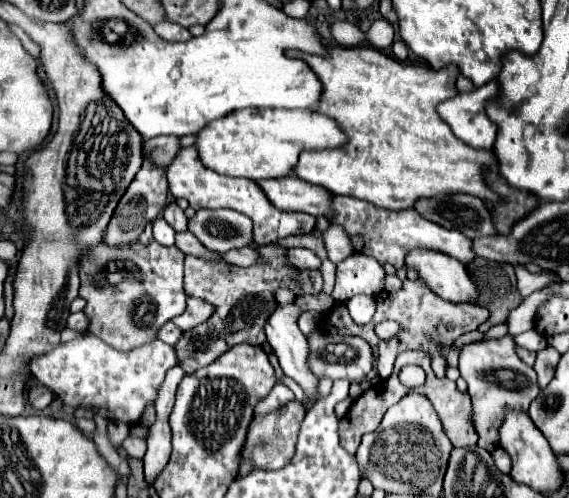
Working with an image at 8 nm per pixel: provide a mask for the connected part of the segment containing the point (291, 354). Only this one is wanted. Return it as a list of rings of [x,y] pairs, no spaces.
[[[289,302],[289,306],[277,306],[265,322],[265,334],[283,372],[293,378],[305,390],[307,400],[311,400],[315,398],[319,380],[307,368],[309,346],[305,334],[297,326],[301,314],[303,310],[295,302]]]

